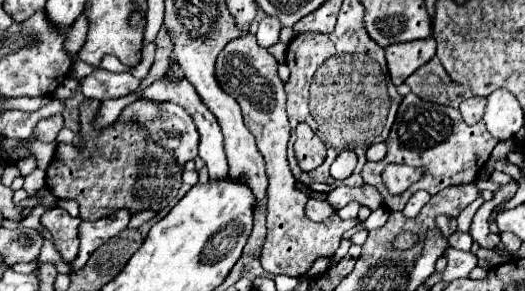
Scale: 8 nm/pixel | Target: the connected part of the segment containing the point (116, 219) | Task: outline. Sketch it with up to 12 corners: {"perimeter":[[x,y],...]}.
{"perimeter":[[131,212],[103,220],[81,220],[79,256],[73,270],[111,236],[127,228]]}

